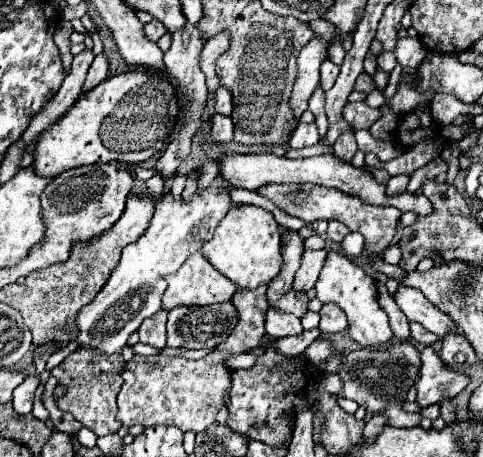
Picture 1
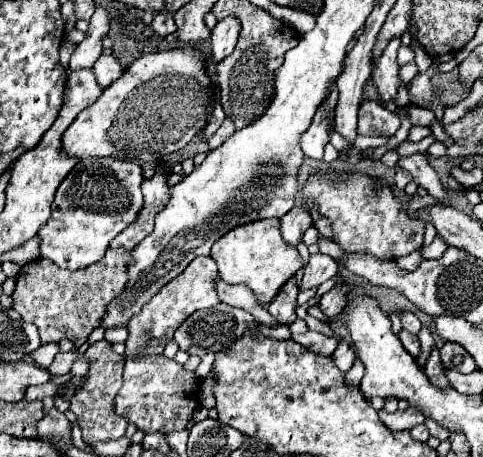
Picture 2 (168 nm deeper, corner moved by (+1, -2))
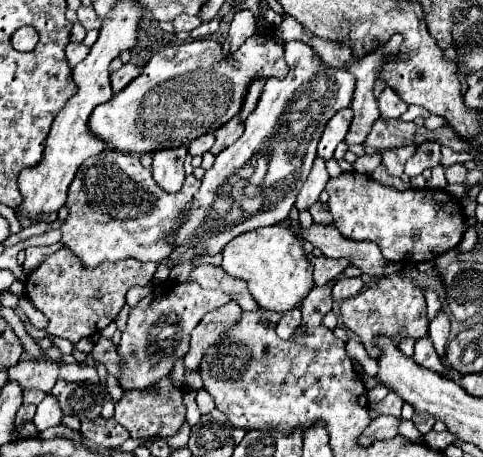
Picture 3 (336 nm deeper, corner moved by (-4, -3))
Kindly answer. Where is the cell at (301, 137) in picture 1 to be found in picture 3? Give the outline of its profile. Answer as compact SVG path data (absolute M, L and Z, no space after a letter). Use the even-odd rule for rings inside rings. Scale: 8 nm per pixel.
M343 108L339 110L325 126L325 132L319 140L319 146L317 146L317 154L323 158L323 160L329 160L333 156L333 150L335 146L345 138L347 130L349 130L349 122L353 118L353 112L351 108Z

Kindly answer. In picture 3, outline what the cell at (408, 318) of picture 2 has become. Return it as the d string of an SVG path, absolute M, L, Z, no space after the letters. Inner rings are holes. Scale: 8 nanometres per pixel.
M391 274L391 276L381 278L369 290L365 290L341 304L343 326L353 330L361 338L361 344L365 346L365 350L371 358L377 358L377 348L373 342L373 338L377 334L385 334L395 340L403 338L403 336L409 336L415 340L421 336L427 336L429 322L427 322L425 314L427 314L425 312L425 296L423 296L421 288L417 288L407 278L401 278L399 274Z

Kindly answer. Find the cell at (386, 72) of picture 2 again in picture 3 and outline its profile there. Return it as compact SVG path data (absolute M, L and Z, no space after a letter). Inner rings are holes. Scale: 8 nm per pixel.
M385 86L385 90L377 96L377 104L381 110L381 118L385 118L385 120L387 118L399 118L409 108L409 104L403 102L401 96L389 86Z

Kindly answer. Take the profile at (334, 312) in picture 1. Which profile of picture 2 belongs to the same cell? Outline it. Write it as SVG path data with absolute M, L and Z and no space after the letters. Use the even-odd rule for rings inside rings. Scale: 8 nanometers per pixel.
M340 285L328 293L322 295L322 301L320 301L320 309L324 315L328 315L330 319L336 317L344 305L346 305L346 293L348 293L348 287L346 285Z

